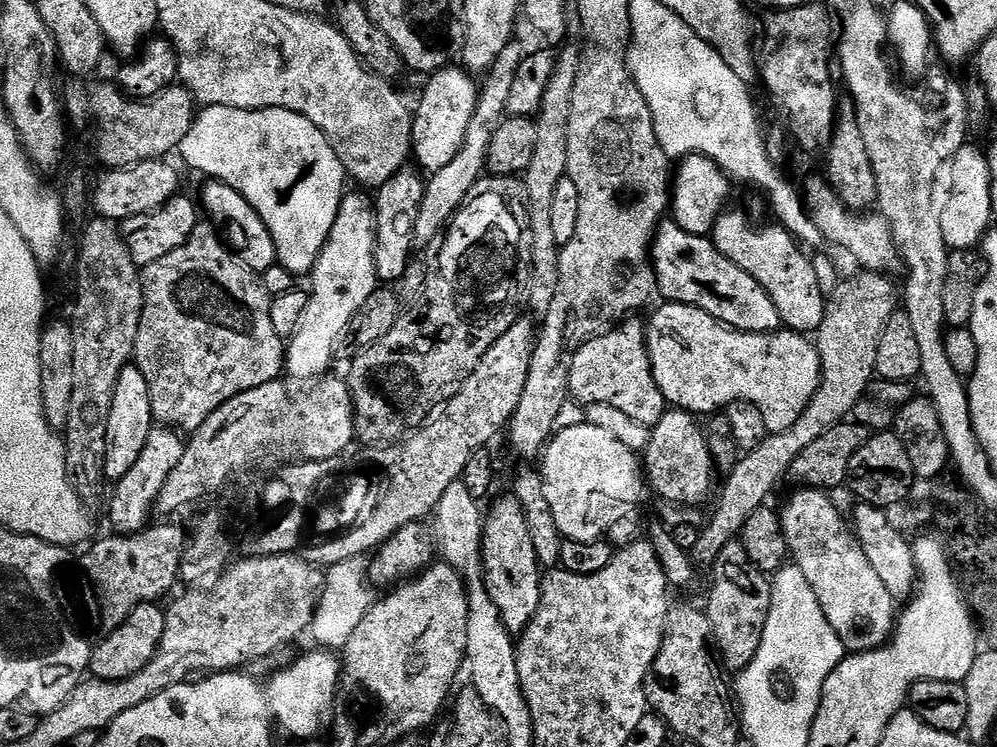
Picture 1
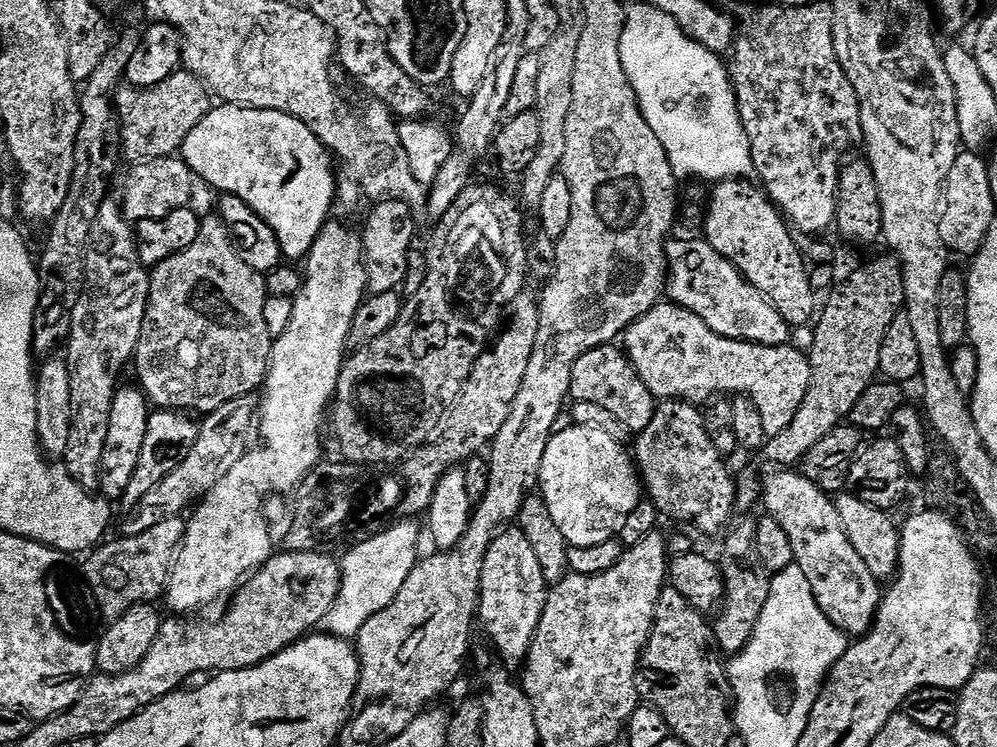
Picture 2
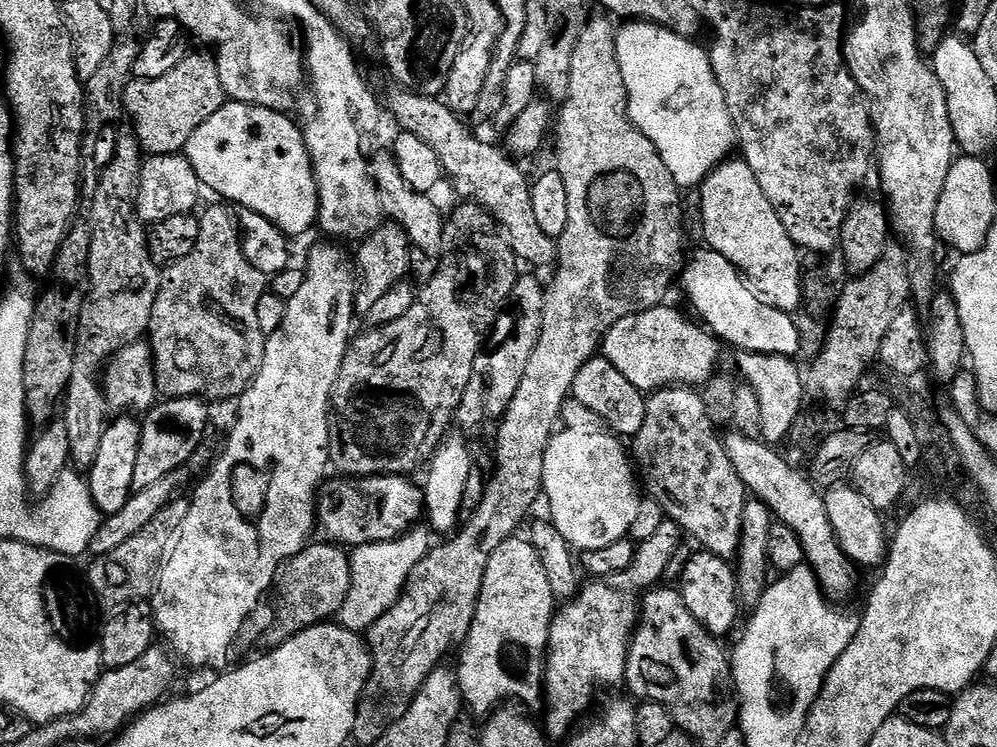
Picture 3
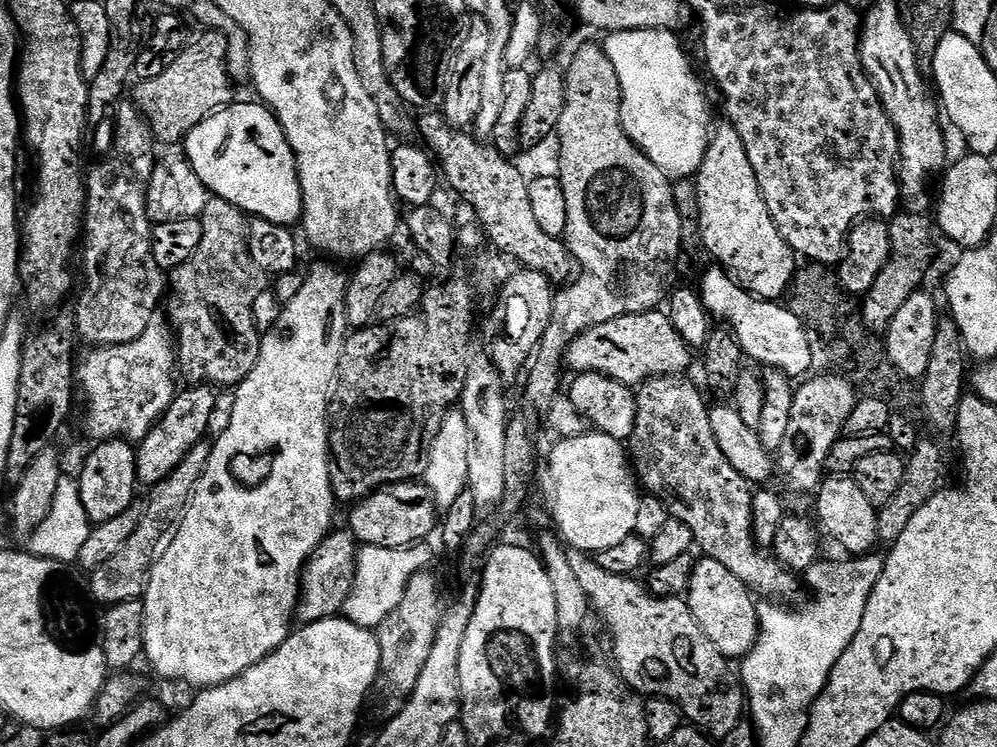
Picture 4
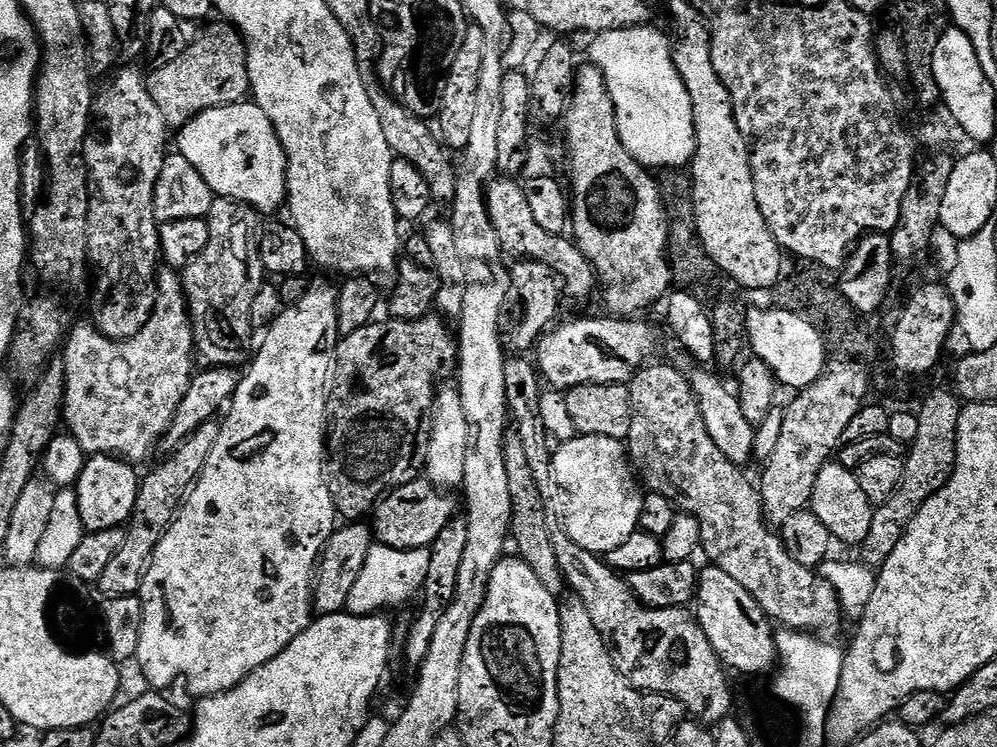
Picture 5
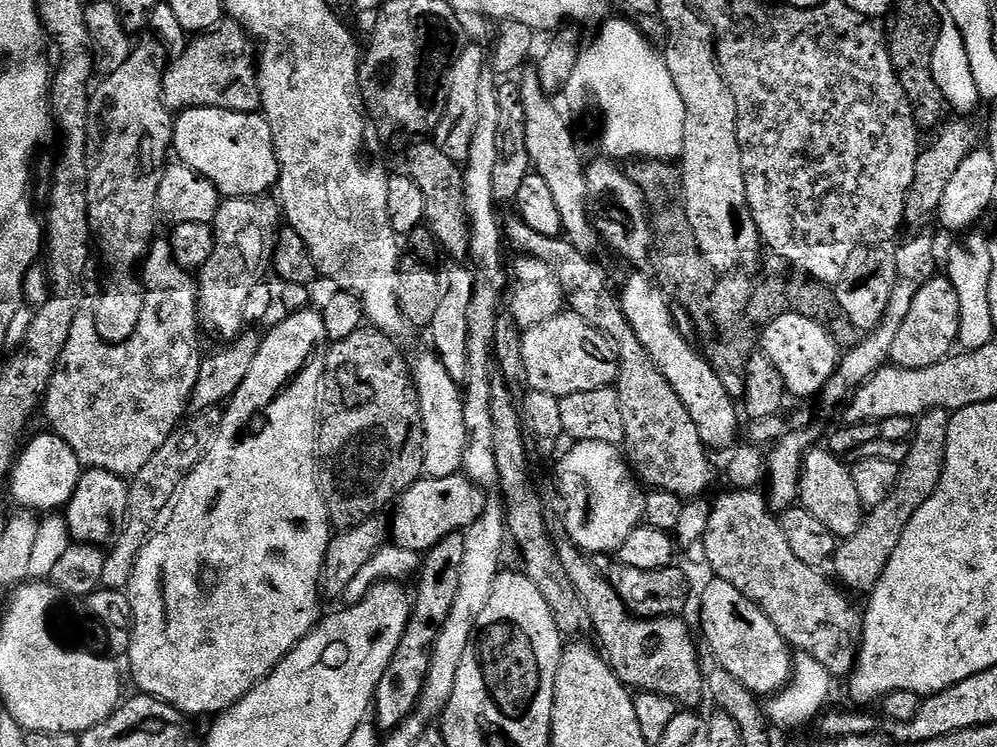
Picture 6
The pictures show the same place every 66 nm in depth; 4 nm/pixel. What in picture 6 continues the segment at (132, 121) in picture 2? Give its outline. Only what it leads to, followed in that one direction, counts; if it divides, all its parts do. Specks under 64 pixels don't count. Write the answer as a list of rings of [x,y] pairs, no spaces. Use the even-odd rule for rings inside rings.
[[[221,22],[213,31],[197,35],[188,49],[165,67],[162,98],[173,114],[188,108],[225,108],[231,112],[259,113],[258,52],[248,33],[235,22]]]

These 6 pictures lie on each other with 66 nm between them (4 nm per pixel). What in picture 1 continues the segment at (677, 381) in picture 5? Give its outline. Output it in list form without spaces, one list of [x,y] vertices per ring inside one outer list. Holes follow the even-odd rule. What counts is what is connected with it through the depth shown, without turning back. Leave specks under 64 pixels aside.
[[[668,410],[665,411],[663,418],[654,426],[648,433],[648,444],[645,446],[642,453],[642,471],[646,477],[646,484],[649,489],[652,488],[657,492],[658,495],[661,496],[665,501],[663,502],[668,506],[683,506],[688,510],[696,510],[699,509],[699,504],[704,504],[708,499],[711,501],[714,496],[714,488],[712,492],[712,476],[714,477],[714,467],[712,465],[711,454],[710,454],[710,446],[707,445],[707,435],[705,429],[702,427],[702,424],[699,424],[697,417],[690,412],[681,412],[679,410]]]

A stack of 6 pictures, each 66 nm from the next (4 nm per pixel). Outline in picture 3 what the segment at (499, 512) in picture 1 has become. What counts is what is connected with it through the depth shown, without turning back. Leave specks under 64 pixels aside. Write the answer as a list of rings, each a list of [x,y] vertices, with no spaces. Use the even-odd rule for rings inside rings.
[[[513,538],[502,542],[490,562],[486,562],[486,578],[482,578],[482,590],[478,598],[476,613],[468,631],[468,638],[462,645],[458,683],[463,703],[481,718],[496,711],[505,702],[519,702],[525,709],[541,707],[545,699],[544,668],[548,665],[548,639],[552,617],[558,611],[558,601],[550,590],[546,570],[534,550],[531,539]]]

